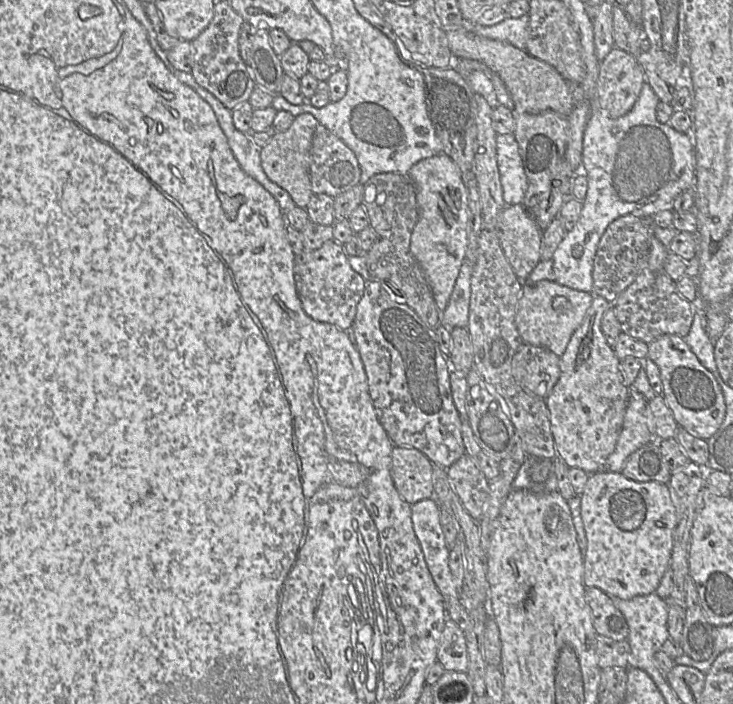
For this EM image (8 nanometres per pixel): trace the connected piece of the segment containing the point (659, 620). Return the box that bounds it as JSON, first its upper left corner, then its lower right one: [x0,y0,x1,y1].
[609,593,672,686]

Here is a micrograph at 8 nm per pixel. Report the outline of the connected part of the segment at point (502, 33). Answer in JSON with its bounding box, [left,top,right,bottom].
[468,13,529,50]

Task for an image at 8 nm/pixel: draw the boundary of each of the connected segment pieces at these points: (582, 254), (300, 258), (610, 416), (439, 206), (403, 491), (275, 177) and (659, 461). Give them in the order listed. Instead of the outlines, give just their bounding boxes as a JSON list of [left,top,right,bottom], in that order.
[[552,81,694,292],[293,240,367,331],[545,295,630,475],[408,153,468,312],[391,445,434,504],[260,114,318,209],[621,439,671,484]]

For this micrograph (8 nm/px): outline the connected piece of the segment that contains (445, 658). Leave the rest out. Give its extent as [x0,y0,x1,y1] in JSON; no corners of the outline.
[437,619,468,673]

